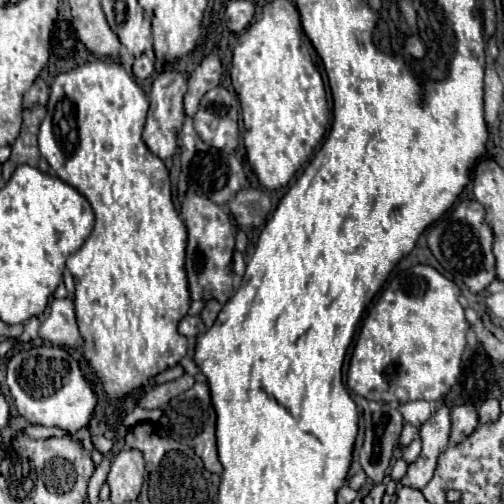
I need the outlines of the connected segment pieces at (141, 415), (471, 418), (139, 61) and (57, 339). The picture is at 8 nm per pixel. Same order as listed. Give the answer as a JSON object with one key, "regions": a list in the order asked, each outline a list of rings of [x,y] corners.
{"regions":[[[[132,406],[130,410],[126,410],[122,424],[126,428],[132,428],[136,422],[158,422],[160,416],[162,416],[162,410],[144,410],[140,406]]],[[[462,404],[452,408],[452,432],[450,432],[450,444],[458,444],[466,440],[474,428],[478,428],[478,412],[472,404]]],[[[142,54],[140,58],[136,58],[136,62],[134,62],[134,76],[138,80],[146,80],[152,72],[154,72],[154,58],[152,56]]],[[[70,298],[52,300],[50,314],[40,326],[40,338],[62,348],[82,348],[84,338],[80,336],[74,302]]]]}

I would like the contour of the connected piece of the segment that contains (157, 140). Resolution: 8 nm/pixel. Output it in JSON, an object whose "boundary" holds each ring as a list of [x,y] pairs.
{"boundary":[[[164,70],[156,76],[154,84],[152,84],[152,92],[150,92],[150,110],[148,110],[148,120],[146,120],[146,126],[144,126],[144,142],[146,146],[156,154],[160,156],[162,160],[170,158],[178,144],[176,144],[176,138],[178,138],[178,132],[182,128],[182,122],[184,122],[184,108],[182,108],[182,98],[186,94],[186,78],[178,72],[178,70]]]}

